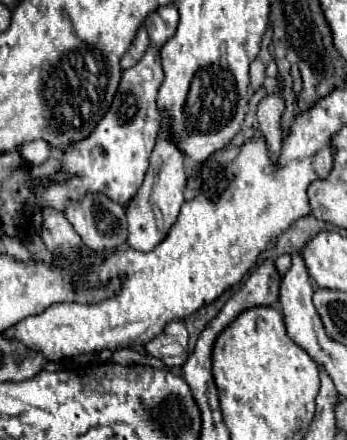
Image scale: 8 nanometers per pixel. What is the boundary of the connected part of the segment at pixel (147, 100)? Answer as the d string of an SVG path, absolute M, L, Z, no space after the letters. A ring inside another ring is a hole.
M150 45L144 57L134 67L124 71L112 107L98 123L94 133L64 151L62 165L64 171L72 175L72 179L62 185L52 185L44 189L40 195L40 207L50 205L58 211L64 211L70 199L80 199L88 191L106 193L112 201L120 205L128 203L128 199L136 195L148 171L148 159L162 129L162 115L156 105L156 95L162 81L164 69L160 63L160 49L156 45Z

